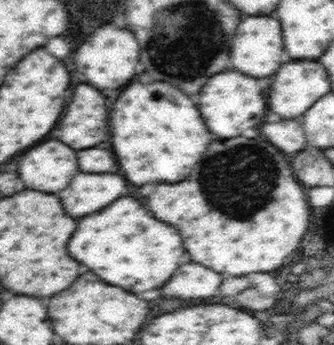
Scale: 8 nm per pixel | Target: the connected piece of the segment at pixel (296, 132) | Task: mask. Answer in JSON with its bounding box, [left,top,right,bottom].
[262,118,308,152]

